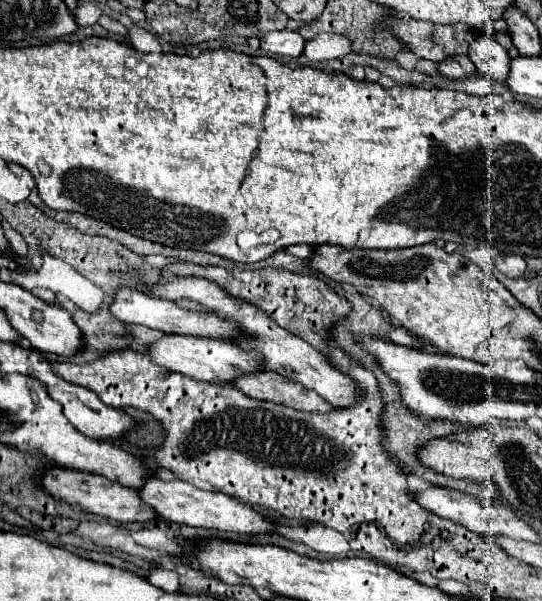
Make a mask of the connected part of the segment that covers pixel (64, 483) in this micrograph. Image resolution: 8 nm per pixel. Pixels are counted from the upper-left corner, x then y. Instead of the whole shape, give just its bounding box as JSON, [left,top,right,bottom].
[40,468,158,522]

